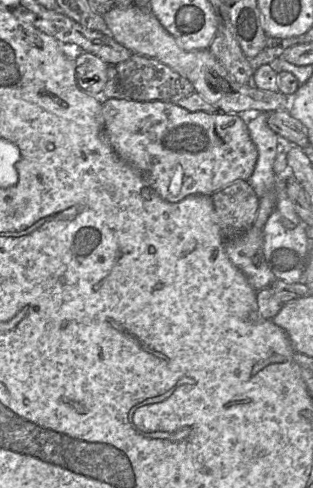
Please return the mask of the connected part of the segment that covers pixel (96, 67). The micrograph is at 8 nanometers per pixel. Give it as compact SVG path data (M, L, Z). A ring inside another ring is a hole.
M85 51L78 54L74 62L78 87L92 96L100 96L107 81L108 64Z

